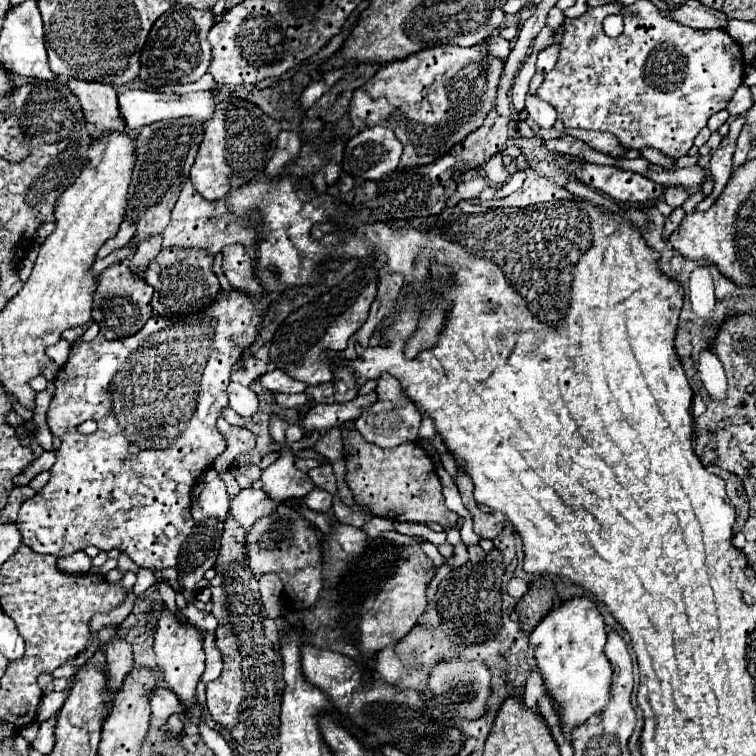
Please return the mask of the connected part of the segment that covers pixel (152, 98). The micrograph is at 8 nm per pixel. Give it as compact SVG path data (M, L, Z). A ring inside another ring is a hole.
M126 90L118 94L118 108L120 108L120 118L126 122L130 130L138 130L158 122L158 120L170 120L170 118L180 118L180 116L194 116L202 122L210 120L214 110L216 110L216 100L212 92L190 92L190 94L160 94L152 90Z

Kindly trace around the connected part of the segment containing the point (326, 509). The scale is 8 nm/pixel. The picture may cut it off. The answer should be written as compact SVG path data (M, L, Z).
M314 488L314 490L306 496L306 506L312 508L312 510L316 510L316 512L330 514L330 512L332 512L332 494L328 494L326 490Z

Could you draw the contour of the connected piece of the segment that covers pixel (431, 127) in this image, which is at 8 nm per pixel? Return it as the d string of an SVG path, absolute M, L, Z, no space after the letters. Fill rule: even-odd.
M446 44L424 48L386 64L354 92L350 102L352 126L364 130L386 122L404 144L400 166L434 162L484 124L484 118L496 106L502 70L504 60L482 54L480 46L462 48Z

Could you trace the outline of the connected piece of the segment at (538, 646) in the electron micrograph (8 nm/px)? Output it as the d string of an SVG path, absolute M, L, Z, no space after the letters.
M574 596L570 600L558 602L558 606L552 608L550 614L546 614L546 618L542 618L538 628L532 630L530 644L536 650L536 664L538 664L542 680L544 680L546 692L550 694L554 704L562 704L562 712L560 712L560 718L564 720L562 730L564 730L566 740L570 740L570 730L572 728L576 728L578 724L588 720L592 714L602 712L606 708L606 704L610 702L612 670L610 670L608 658L604 656L606 626L604 626L602 614L596 608L596 602L588 596Z

